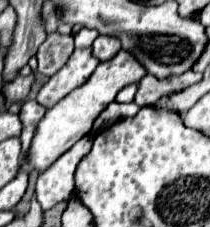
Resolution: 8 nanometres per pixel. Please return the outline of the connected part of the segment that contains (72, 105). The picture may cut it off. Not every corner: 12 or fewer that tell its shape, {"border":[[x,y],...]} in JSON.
{"border":[[123,50],[47,110],[23,158],[47,170],[147,72]]}

